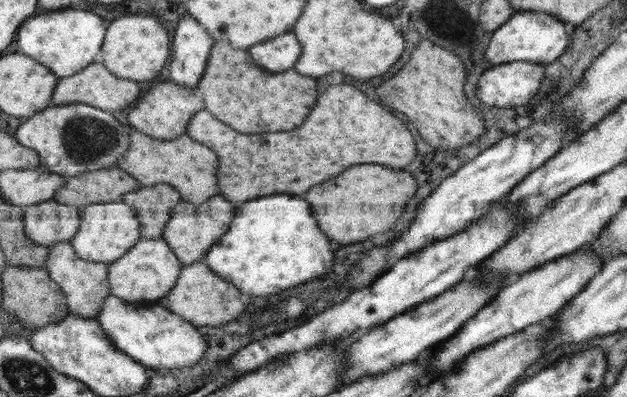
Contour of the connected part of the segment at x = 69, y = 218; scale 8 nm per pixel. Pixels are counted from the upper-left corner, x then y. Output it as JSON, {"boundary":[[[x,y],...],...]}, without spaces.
{"boundary":[[[54,199],[41,202],[45,204],[57,204],[53,206],[41,206],[39,210],[45,210],[43,214],[35,216],[37,204],[27,206],[24,209],[24,233],[36,244],[47,246],[48,248],[57,245],[61,241],[71,241],[75,233],[79,231],[80,214],[77,212],[77,206],[67,205],[59,206]]]}

